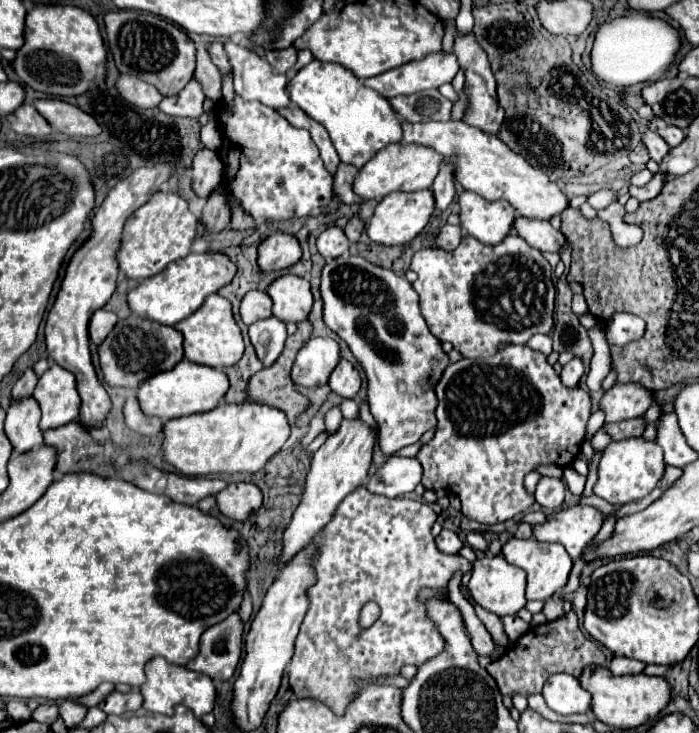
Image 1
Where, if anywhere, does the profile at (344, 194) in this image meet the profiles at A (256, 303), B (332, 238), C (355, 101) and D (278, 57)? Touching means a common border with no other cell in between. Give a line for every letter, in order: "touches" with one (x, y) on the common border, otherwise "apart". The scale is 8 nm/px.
A: apart
B: apart
C: touches (350, 163)
D: apart

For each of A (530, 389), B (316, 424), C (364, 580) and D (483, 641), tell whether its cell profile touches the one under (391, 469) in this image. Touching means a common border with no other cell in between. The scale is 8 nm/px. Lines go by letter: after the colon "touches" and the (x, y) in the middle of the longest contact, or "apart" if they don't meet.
A: touches (421, 469)
B: apart
C: touches (383, 495)
D: apart

